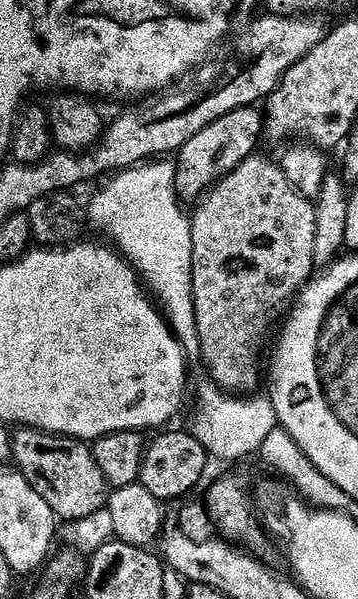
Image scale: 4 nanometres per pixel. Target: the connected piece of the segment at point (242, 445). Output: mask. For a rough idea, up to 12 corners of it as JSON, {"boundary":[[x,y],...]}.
{"boundary":[[212,381],[190,427],[211,457],[259,453],[279,427],[260,394],[235,396]]}

